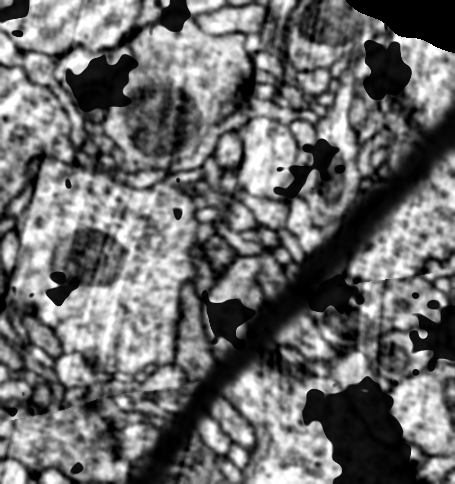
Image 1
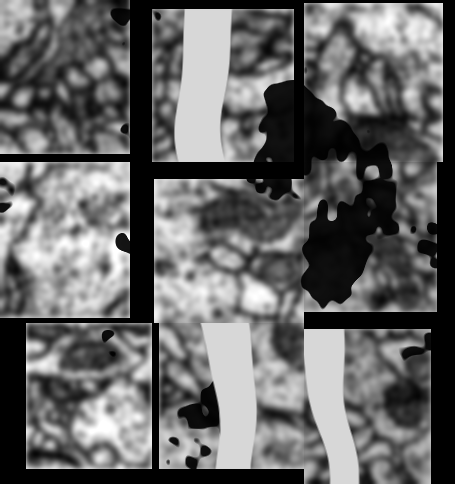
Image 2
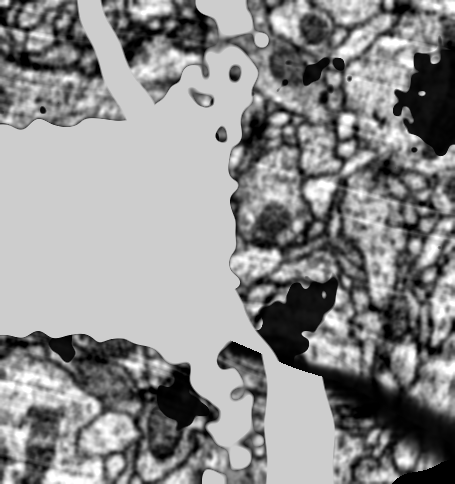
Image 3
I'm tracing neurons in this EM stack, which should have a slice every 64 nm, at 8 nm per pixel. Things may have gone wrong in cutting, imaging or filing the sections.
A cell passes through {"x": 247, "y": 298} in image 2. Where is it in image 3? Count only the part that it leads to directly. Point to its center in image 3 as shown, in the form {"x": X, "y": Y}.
{"x": 107, "y": 436}

